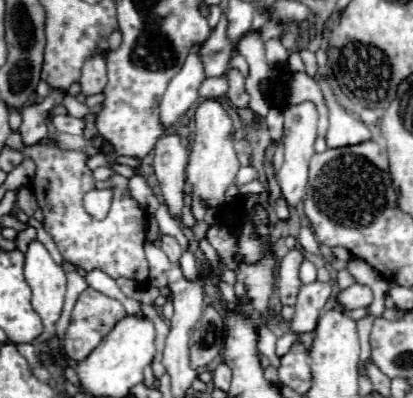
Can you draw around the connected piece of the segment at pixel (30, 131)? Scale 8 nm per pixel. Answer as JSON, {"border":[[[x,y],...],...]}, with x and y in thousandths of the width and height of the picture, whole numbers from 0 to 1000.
{"border":[[[126,229],[121,244],[107,249],[102,259],[87,259],[87,264],[53,274],[48,339],[53,339],[58,364],[87,364],[116,344],[116,319],[107,314],[107,284],[131,274],[136,264],[145,264],[150,249],[155,249],[150,229]]]}

